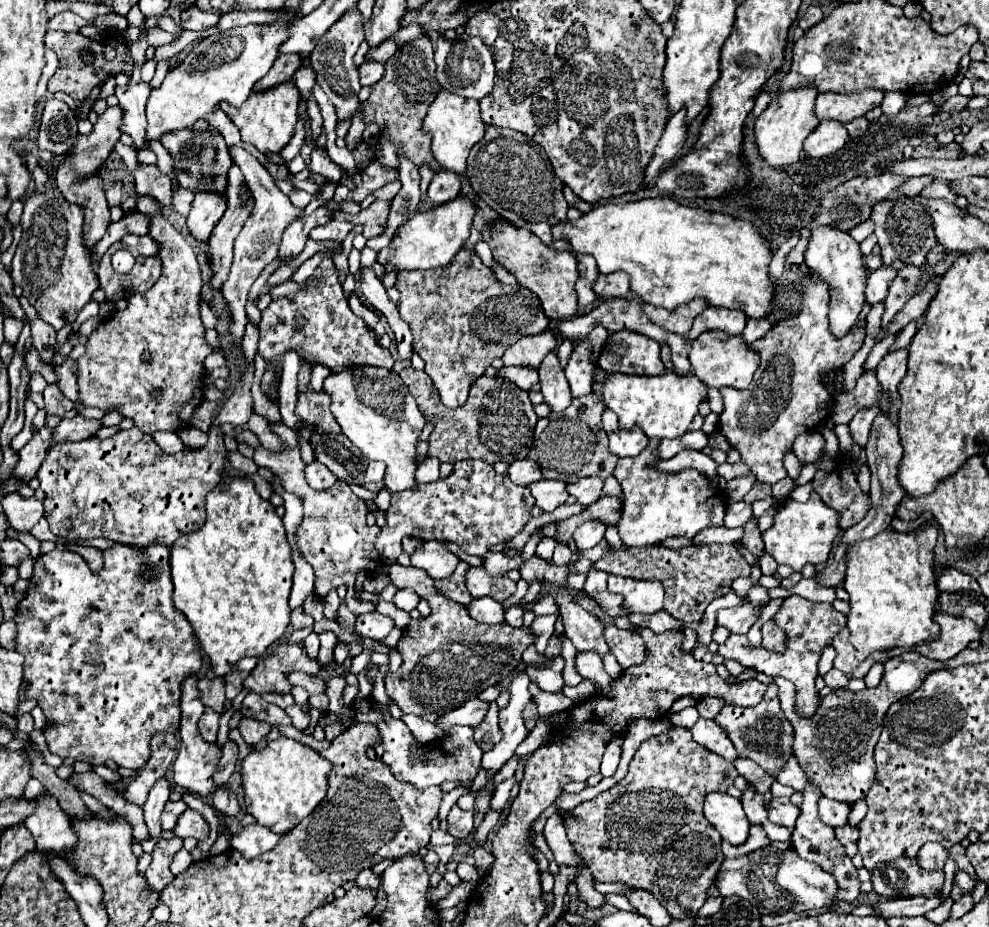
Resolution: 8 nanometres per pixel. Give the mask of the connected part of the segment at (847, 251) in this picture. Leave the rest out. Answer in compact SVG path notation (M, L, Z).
M815 230L809 236L809 246L805 252L807 268L817 274L823 282L829 284L829 330L833 336L843 338L857 322L861 306L865 302L865 282L867 282L867 266L863 264L863 254L859 244L847 234L839 230Z

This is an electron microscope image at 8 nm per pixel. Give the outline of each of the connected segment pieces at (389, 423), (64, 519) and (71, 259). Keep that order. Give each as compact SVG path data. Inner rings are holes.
M351 366L339 374L327 376L323 392L331 396L331 414L341 426L341 432L365 458L385 462L385 486L391 492L415 488L415 444L425 426L425 418L407 386L399 382L399 376L377 366Z
M213 426L209 430L209 442L201 450L177 454L163 452L153 442L153 438L149 438L149 434L143 434L139 428L119 430L105 440L93 436L79 442L55 444L47 452L47 458L37 472L41 490L47 494L43 500L45 518L51 526L51 532L67 540L107 538L131 546L149 546L155 542L173 546L179 536L197 530L207 520L205 496L221 482L225 454L227 448L223 444L223 432L219 426Z
M49 182L45 194L33 192L25 202L21 224L23 236L15 250L11 268L13 282L23 288L23 296L37 310L39 318L55 330L61 330L65 324L75 322L77 312L99 288L89 252L83 246L83 210L59 196L55 182Z

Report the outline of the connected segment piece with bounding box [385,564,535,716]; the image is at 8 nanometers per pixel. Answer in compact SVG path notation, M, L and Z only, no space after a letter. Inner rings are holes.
M391 564L389 578L395 586L411 586L421 598L431 604L431 616L411 620L399 642L397 650L403 656L403 664L397 672L385 678L387 694L397 702L405 714L445 714L463 706L467 700L477 698L489 686L499 684L505 676L513 674L521 664L521 654L527 646L535 644L531 628L511 628L507 624L487 626L475 622L467 606L451 602L441 594L435 594L433 580L411 566Z

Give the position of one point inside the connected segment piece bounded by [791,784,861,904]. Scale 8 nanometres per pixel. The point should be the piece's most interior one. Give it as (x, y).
(813, 841)

